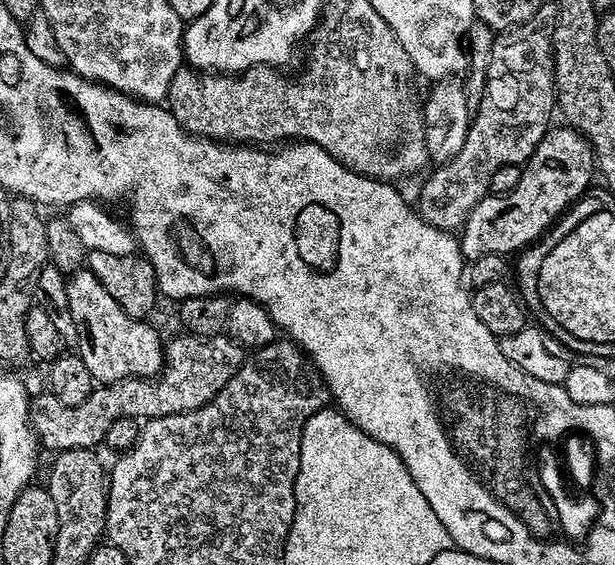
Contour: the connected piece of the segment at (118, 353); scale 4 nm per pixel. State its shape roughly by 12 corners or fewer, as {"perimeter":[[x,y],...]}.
{"perimeter":[[90,269],[67,279],[94,382],[154,378],[164,344]]}

